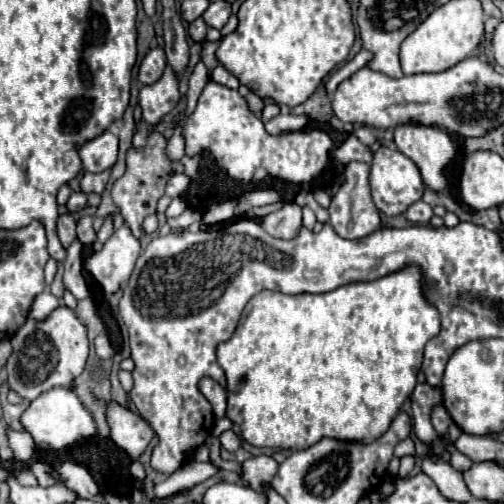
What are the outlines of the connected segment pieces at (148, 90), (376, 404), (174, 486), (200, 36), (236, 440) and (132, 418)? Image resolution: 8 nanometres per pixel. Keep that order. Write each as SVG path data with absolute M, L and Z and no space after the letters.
M167 67L163 77L153 83L145 85L139 93L139 107L143 109L143 121L155 127L163 115L167 115L179 101L179 83L173 71Z
M405 267L397 273L385 275L375 281L367 283L351 283L343 285L329 293L301 293L301 295L285 295L277 291L261 291L257 293L243 309L239 325L231 339L223 341L217 347L217 361L227 377L227 417L241 427L243 441L255 447L279 447L279 449L307 449L315 445L323 437L339 439L339 441L355 441L355 443L369 443L381 437L385 429L389 429L393 417L397 415L403 401L413 393L417 385L417 373L423 361L423 347L429 339L439 335L439 313L429 305L421 293L421 269Z
M189 461L185 463L177 473L169 475L167 481L159 483L153 487L157 497L167 497L173 495L185 487L193 487L203 483L205 479L209 479L211 475L217 473L217 467L213 467L211 463L199 463L199 461Z
M201 17L195 19L191 25L189 25L189 35L193 41L205 41L207 33L207 25Z
M225 431L225 433L221 433L221 437L219 437L219 441L221 441L221 447L223 449L227 449L227 451L237 451L239 447L241 447L241 437L237 437L233 431Z
M109 401L105 409L107 409L107 423L111 429L111 439L123 451L127 451L131 459L137 459L149 445L153 429L145 419L141 419L141 415L133 413L129 407L117 401Z

